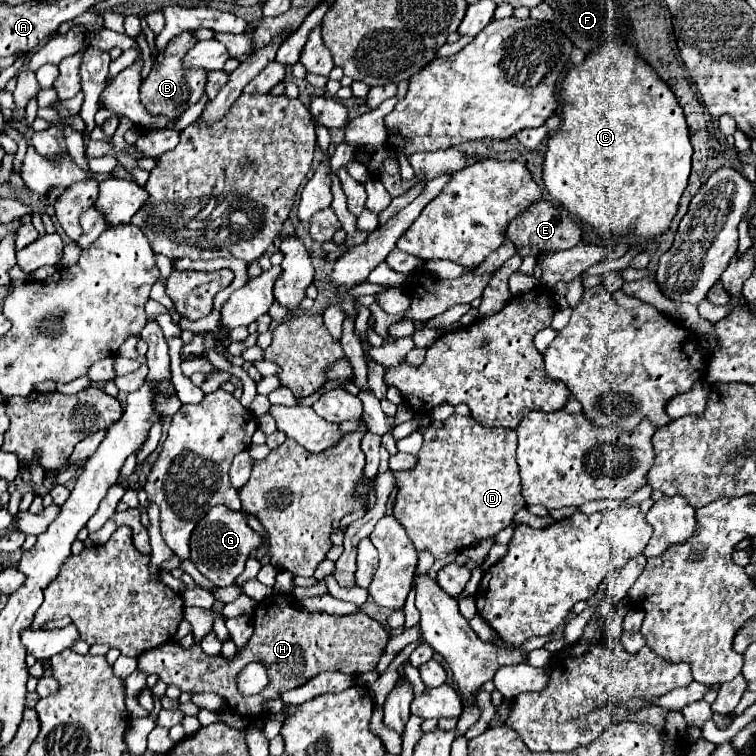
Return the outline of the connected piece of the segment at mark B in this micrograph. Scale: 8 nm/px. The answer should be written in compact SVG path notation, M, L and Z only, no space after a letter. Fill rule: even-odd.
M183 31L175 39L171 39L165 49L165 57L159 65L151 67L151 73L141 81L141 103L151 115L165 115L169 121L177 121L177 117L199 101L205 93L207 71L205 69L183 69L182 58L197 43L193 31Z

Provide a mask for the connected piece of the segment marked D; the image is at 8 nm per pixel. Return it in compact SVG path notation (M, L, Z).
M451 415L441 429L427 427L423 431L423 447L419 451L419 465L413 471L395 473L397 477L397 503L393 509L395 519L405 527L417 551L429 549L435 559L445 559L453 551L459 553L471 543L495 537L505 529L513 515L525 507L521 495L519 465L515 461L517 433L503 427L483 427L473 417Z

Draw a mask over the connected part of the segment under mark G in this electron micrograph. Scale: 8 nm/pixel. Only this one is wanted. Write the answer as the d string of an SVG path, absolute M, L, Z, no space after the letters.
M225 505L213 507L193 529L191 535L191 561L203 577L207 577L215 587L227 587L243 573L245 561L261 543L261 535L247 527L241 511L231 511Z

